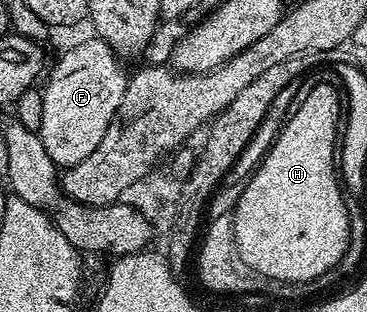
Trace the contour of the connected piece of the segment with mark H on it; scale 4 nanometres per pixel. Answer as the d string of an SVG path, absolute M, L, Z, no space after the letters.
M324 79L323 82L318 84L318 88L311 92L311 97L307 99L305 107L298 115L293 115L284 121L283 128L278 132L275 142L272 143L267 154L263 157L263 162L257 166L249 179L249 183L245 187L245 195L241 195L241 199L237 203L233 214L235 243L239 257L253 271L257 271L271 283L275 283L275 281L288 281L291 285L299 285L302 281L318 282L321 275L329 273L331 269L338 266L350 243L350 221L346 211L346 196L341 188L340 174L337 172L337 138L341 133L341 93L338 88L335 90L330 83L330 80Z

